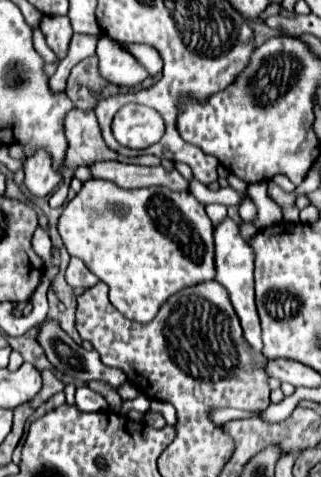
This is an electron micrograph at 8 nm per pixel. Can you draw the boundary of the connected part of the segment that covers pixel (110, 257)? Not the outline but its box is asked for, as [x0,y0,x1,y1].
[58,178,214,324]

